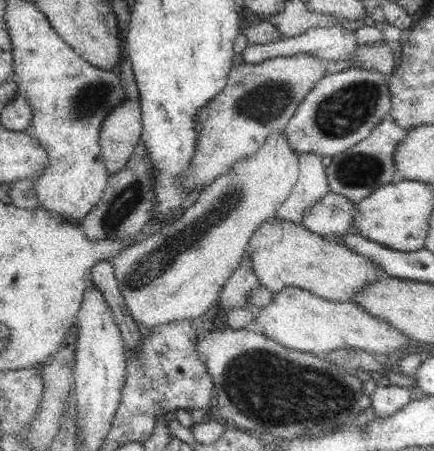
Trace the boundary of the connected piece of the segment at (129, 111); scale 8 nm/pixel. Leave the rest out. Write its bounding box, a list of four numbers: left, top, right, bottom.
[101,101,142,175]

